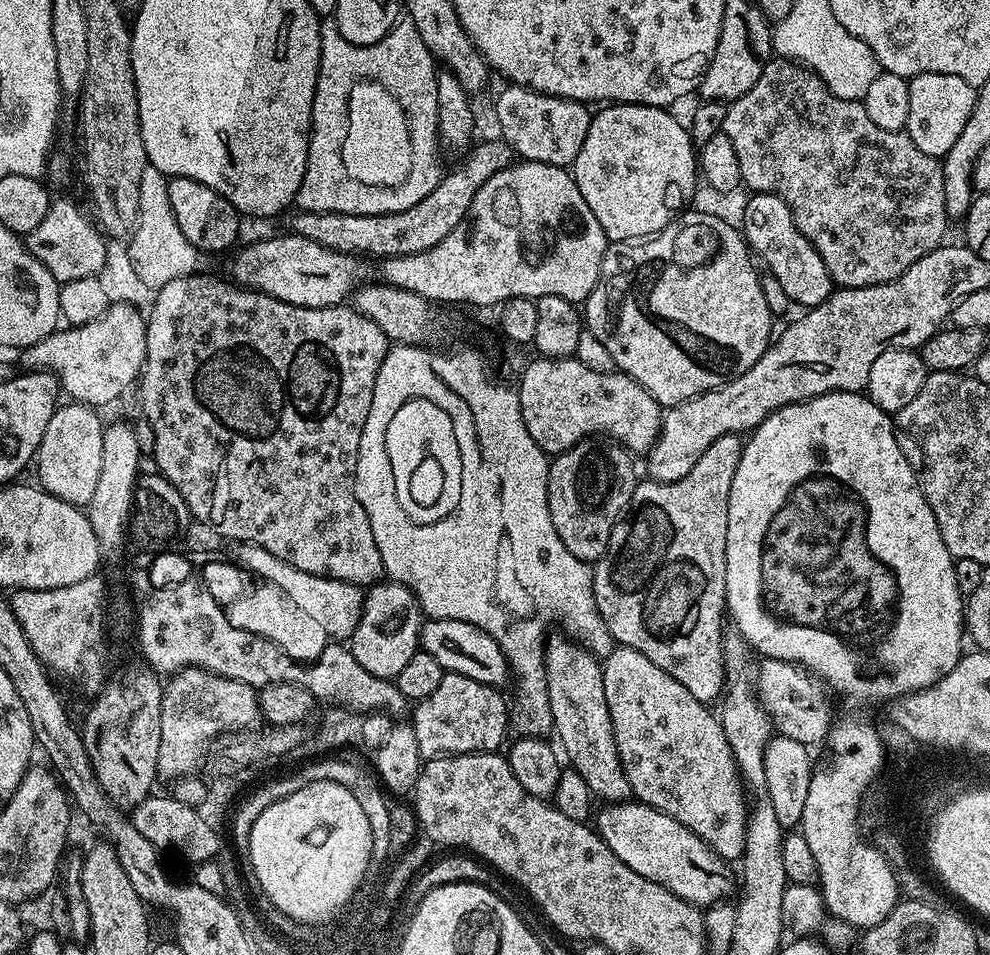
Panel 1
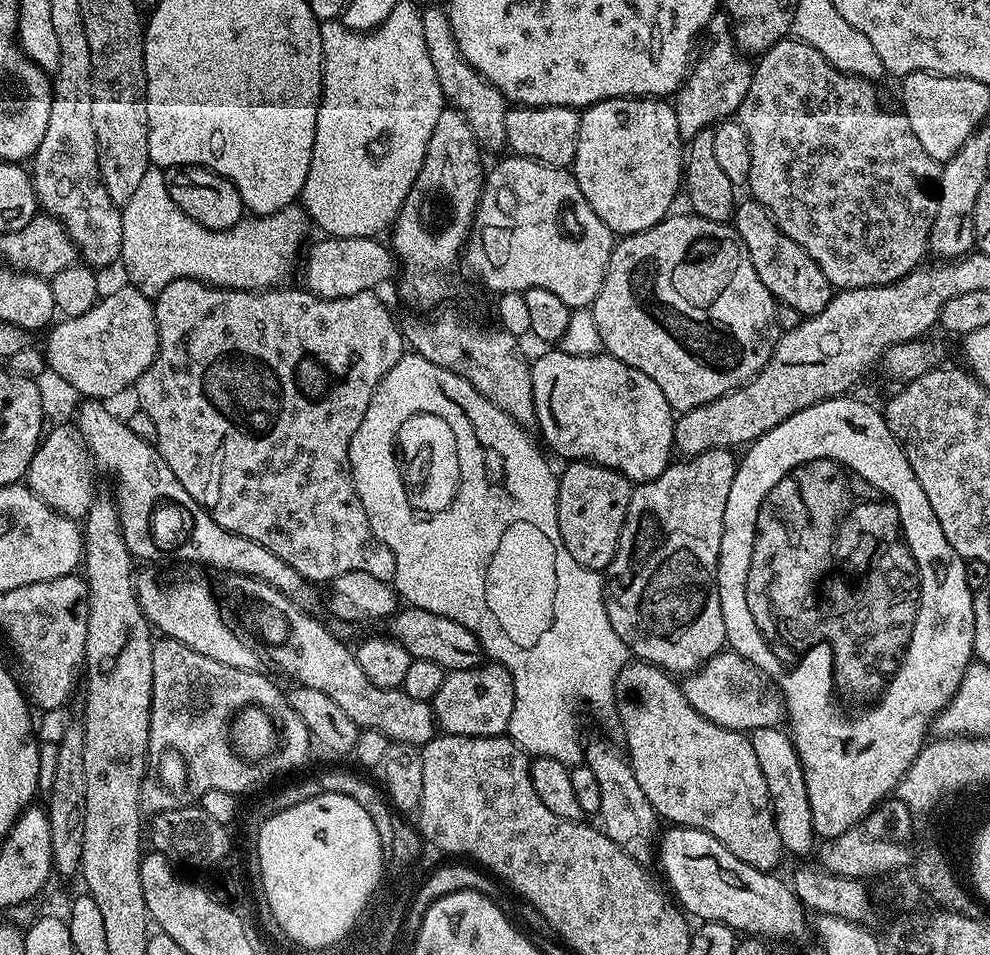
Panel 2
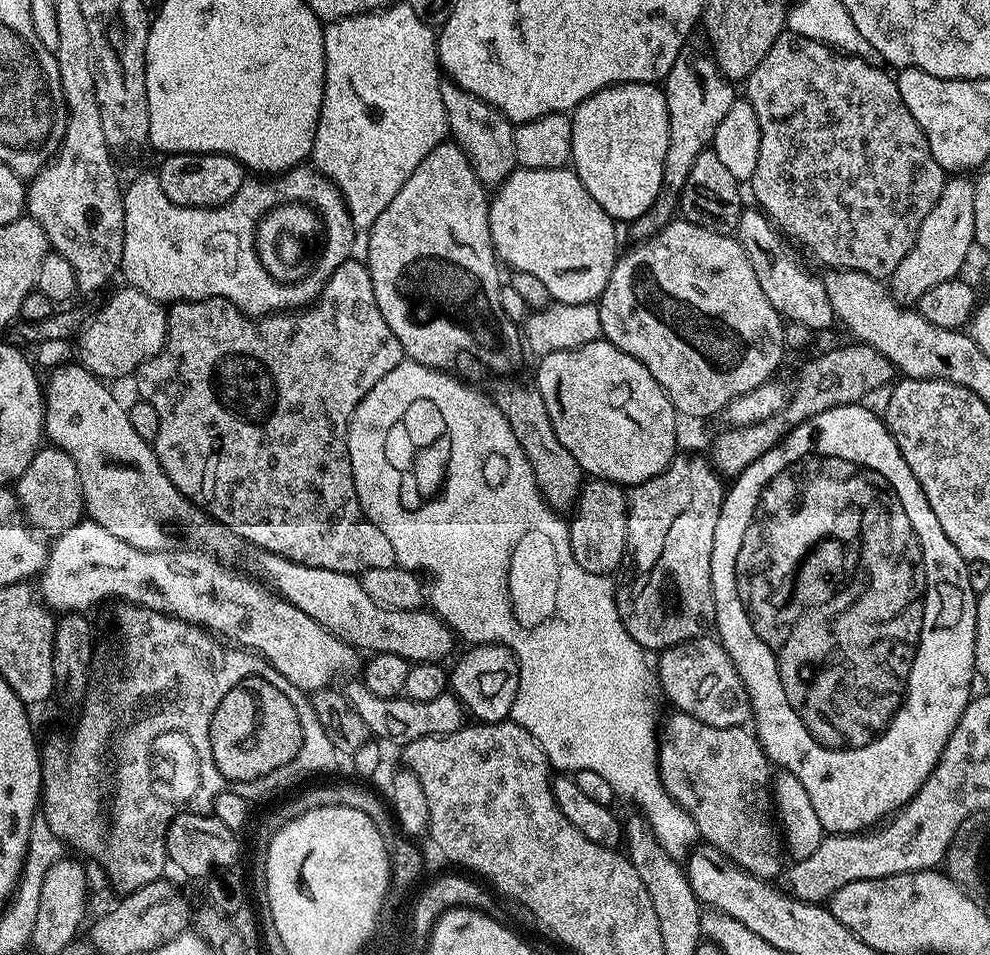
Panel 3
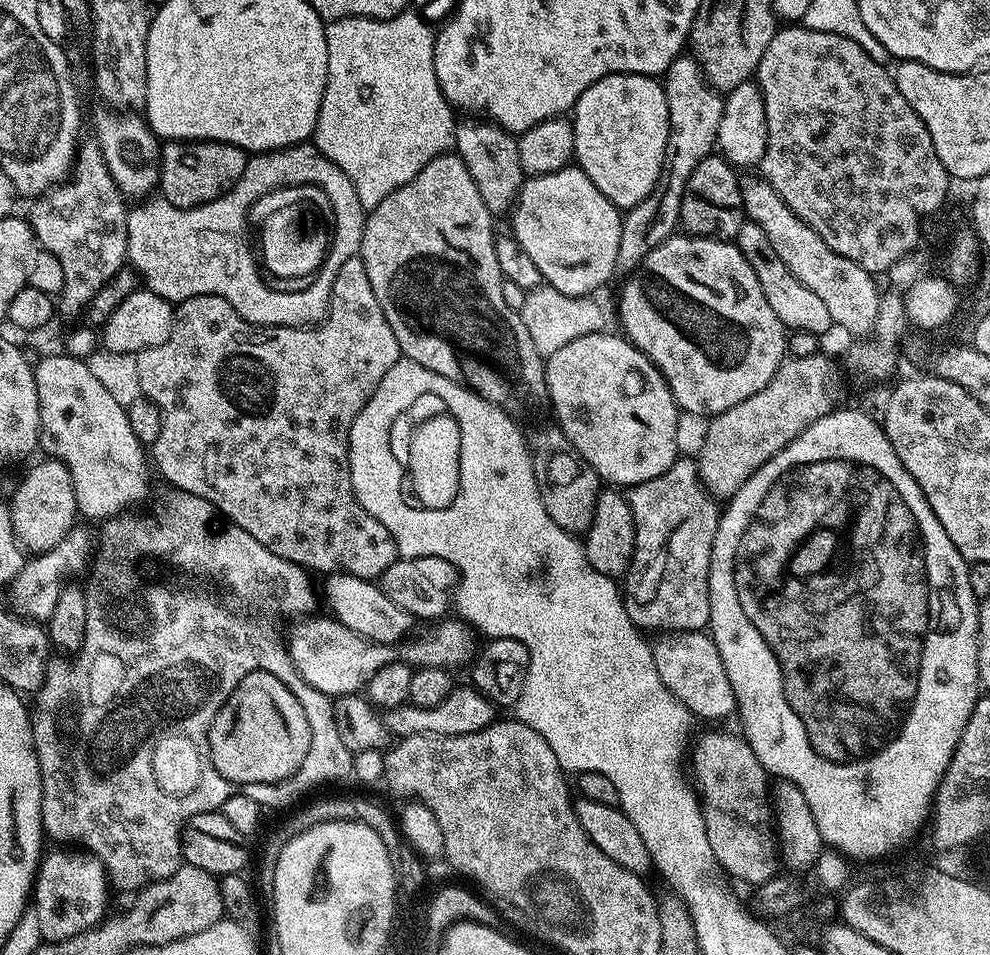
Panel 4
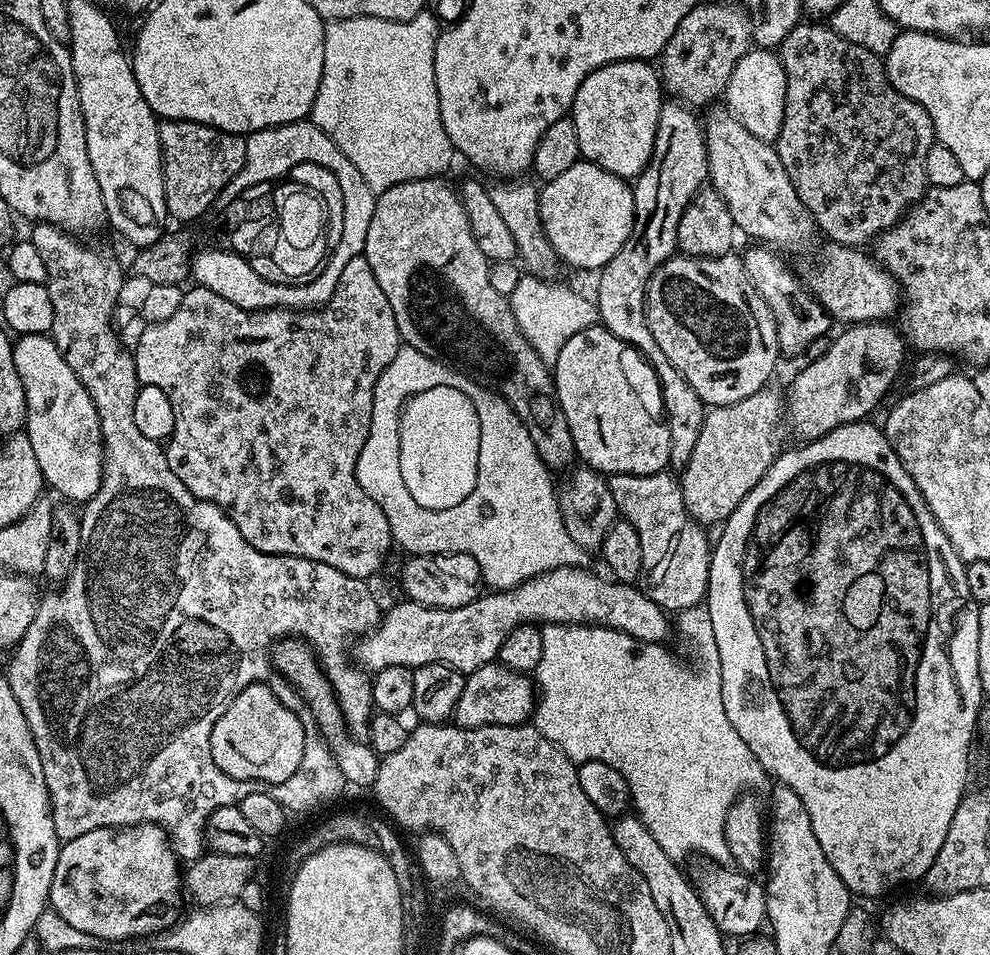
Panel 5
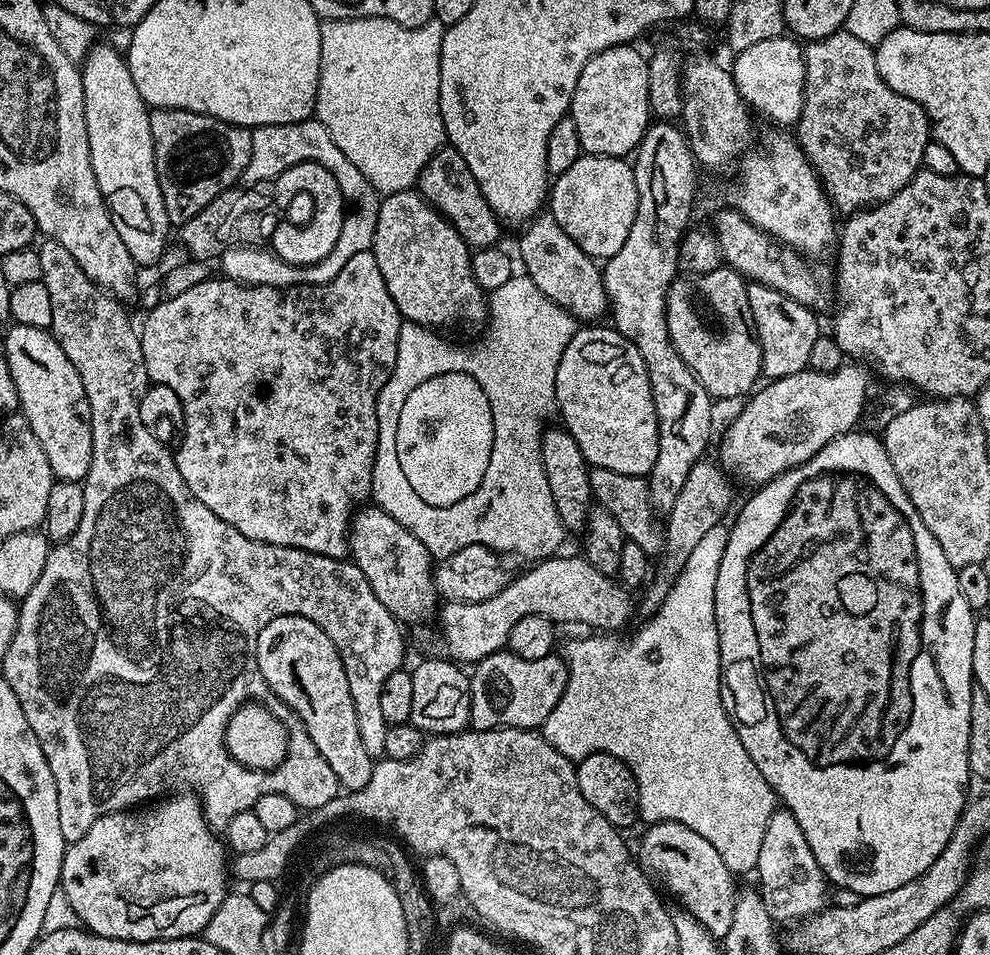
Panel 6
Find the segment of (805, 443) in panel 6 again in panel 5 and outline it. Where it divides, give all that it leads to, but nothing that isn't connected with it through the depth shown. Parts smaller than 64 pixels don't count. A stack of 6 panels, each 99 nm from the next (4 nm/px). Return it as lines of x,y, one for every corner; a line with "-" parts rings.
865,322
845,327
844,333
829,343
822,358
805,363
805,368
793,378
788,392
786,388
786,424
789,429
792,427
793,434
800,439
797,441
817,440
844,424
858,424
871,417
868,415
879,406
888,387
892,388
897,383
897,376
906,360
906,341
890,325
888,322

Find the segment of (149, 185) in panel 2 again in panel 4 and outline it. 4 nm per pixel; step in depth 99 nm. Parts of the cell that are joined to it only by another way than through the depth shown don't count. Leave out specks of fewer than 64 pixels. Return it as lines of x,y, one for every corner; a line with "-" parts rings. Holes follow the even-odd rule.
299,142
289,144
287,147
276,147
271,150
257,152
249,155
246,162
246,170
242,170
242,174
237,178
232,187
228,191
223,192
218,198
214,198
210,202
200,204
197,208
176,208
169,200
157,198
145,208
131,209
128,212
128,259
127,263
132,265
137,272
140,273
143,283
146,288
153,291
154,294
162,295
165,299
173,302
182,300
189,300
195,296
217,296
218,298
226,298
226,302
230,302
230,306
234,306
234,310
238,310
238,314
246,322
251,324
258,324
261,328
277,328
278,326
286,326
287,328
311,328
320,323
328,314
328,308
332,304
332,287
334,286
334,278
338,278
338,270
342,270
342,265
346,263
349,258
359,256
360,247
362,246
362,234
364,233
364,221
366,219
366,210
362,206
362,198
358,198
358,190
354,188
354,182
350,182
350,178
316,148
315,143
312,142
-
298,184
311,184
320,188
324,192
330,206
332,207
332,214
334,217
334,227
332,229
332,243
328,245
328,253
324,255
322,266
316,271
316,275
309,281
306,290
298,292
278,292
270,290
266,285
260,281
260,276
256,273
256,264
252,261
252,256
248,253
248,244
244,241
244,219
248,216
248,207
252,203
259,201
261,198
273,193
278,188
290,188

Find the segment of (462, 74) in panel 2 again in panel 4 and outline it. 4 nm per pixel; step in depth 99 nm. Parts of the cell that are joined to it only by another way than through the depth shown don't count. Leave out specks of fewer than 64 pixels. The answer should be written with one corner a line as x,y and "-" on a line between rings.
472,122
476,124
461,125
456,132
455,149
457,155
470,171
471,180
478,187
486,208
494,216
507,214
513,209
519,190
526,177
518,158
517,139
511,134
488,122

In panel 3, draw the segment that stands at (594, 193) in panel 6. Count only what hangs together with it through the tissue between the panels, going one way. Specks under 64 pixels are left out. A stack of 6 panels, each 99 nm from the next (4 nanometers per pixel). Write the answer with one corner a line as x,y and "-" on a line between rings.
517,167
495,189
488,206
488,221
497,261
508,263
509,269
534,274
534,278
541,280
546,290
550,290
555,303
590,304
599,301
618,259
618,224
606,214
606,210
602,210
602,206
598,206
598,202
594,202
594,198
590,198
586,186
582,186
571,167
554,170

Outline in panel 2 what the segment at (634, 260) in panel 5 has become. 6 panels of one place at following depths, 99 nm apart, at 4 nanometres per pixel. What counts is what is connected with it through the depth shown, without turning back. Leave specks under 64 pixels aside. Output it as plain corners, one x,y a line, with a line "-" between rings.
717,10
713,14
702,36
702,40
705,40
704,49
701,52
699,49
688,77
684,79
679,92
675,93
678,130
685,141
692,141
696,134
719,124
721,120
735,117
736,111
742,106
742,98
746,98
746,90
750,90
753,65
747,64
744,61
747,59
738,51
732,26
727,12

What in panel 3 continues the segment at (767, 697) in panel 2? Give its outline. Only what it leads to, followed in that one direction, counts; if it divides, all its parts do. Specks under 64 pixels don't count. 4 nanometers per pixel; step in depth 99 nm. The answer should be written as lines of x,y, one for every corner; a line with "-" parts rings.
708,639
687,640
659,653
660,661
654,664
659,691
668,695
675,711
698,718
698,722
706,722
706,726
739,728
747,725
752,718
752,703
746,686
719,639

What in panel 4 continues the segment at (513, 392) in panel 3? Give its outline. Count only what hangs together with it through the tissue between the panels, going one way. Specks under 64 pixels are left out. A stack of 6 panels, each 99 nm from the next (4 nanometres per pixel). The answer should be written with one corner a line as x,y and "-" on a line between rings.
552,428
538,433
530,440
534,478
538,482
542,506
546,506
546,514
554,518
554,522
562,531
584,534
594,518
596,503
602,491
602,481
590,466
590,462
586,462
586,458
582,458
582,454
574,450
574,446
564,437
563,432

